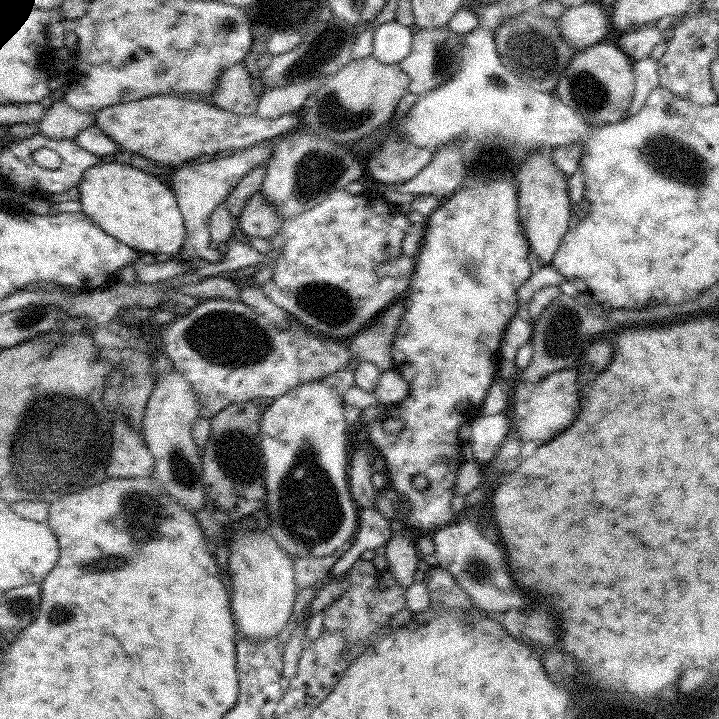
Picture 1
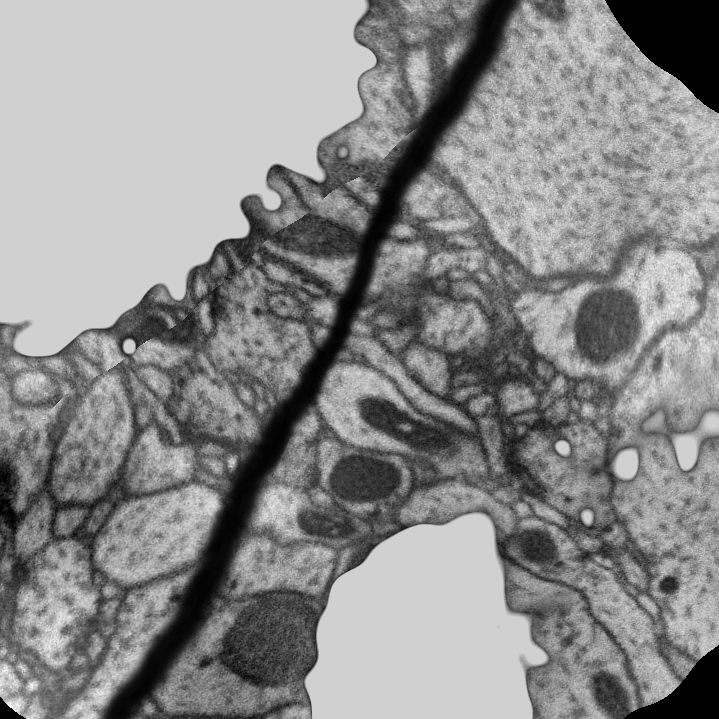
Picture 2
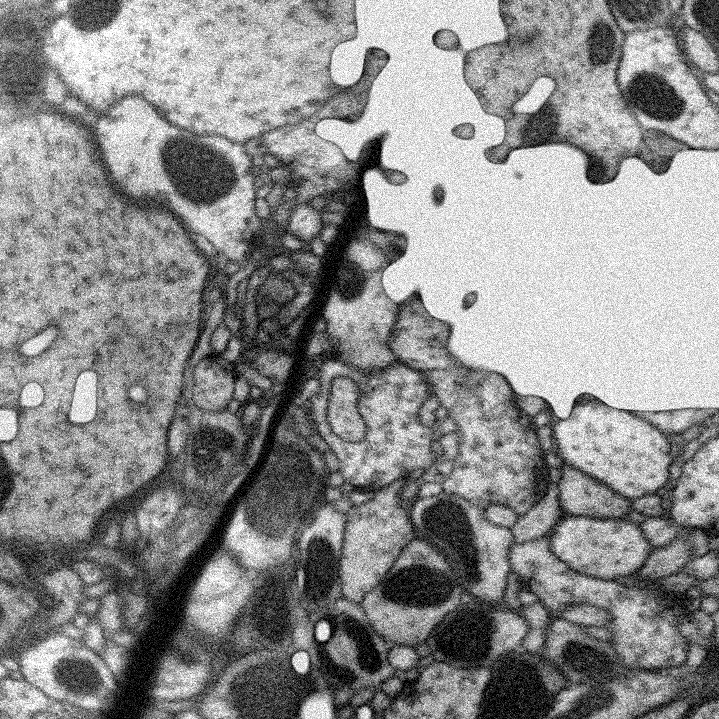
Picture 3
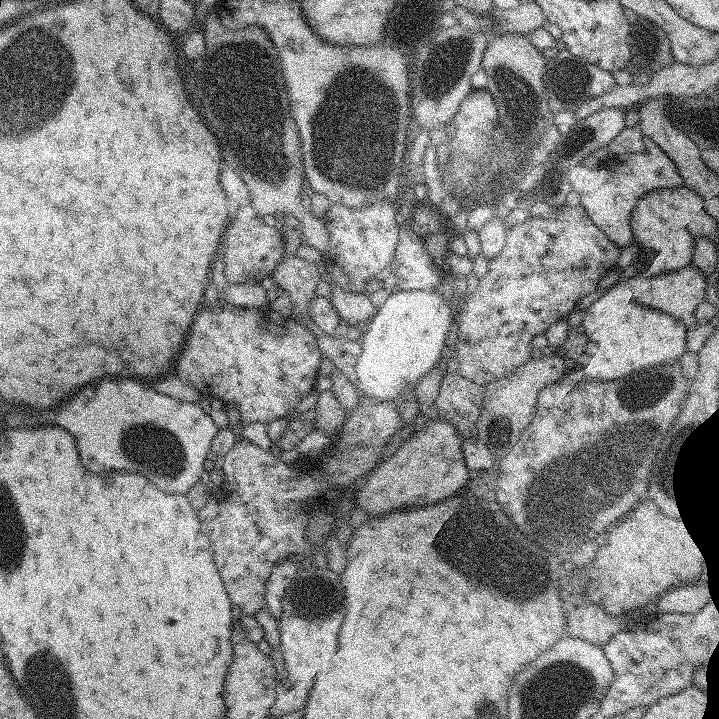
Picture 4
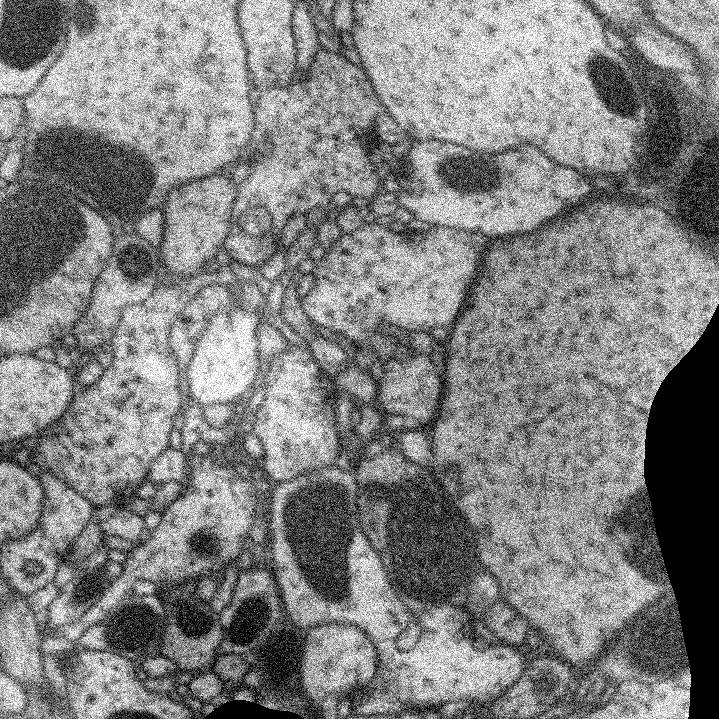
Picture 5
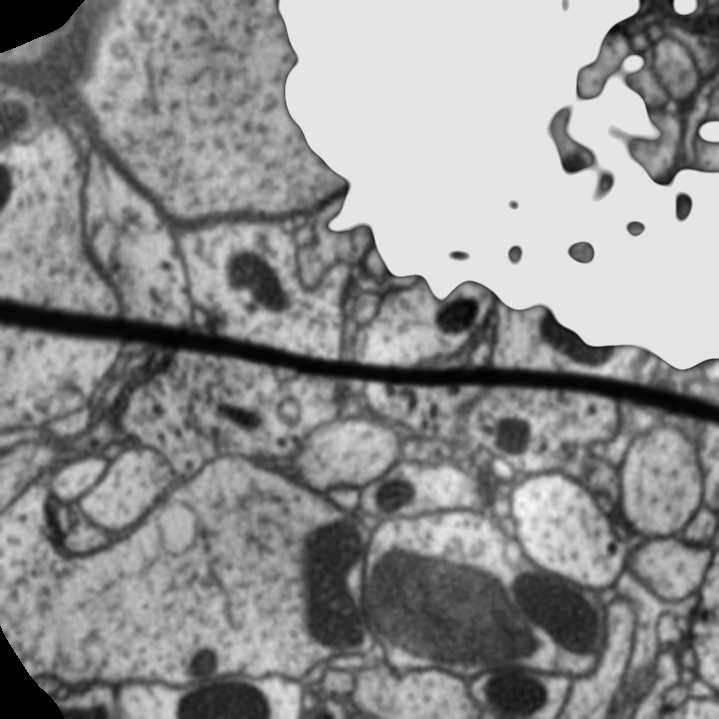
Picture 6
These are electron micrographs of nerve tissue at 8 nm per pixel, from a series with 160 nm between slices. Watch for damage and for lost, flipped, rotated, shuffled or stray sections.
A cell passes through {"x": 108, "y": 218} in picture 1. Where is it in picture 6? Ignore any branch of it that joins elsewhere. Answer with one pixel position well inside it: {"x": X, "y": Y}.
{"x": 558, "y": 525}

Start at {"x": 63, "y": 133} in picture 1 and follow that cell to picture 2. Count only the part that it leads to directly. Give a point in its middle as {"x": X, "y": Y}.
{"x": 32, "y": 534}

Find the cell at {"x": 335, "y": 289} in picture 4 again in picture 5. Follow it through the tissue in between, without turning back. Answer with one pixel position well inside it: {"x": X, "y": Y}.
{"x": 269, "y": 342}

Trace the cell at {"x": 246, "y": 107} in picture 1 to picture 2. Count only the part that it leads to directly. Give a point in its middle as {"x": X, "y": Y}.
{"x": 30, "y": 387}

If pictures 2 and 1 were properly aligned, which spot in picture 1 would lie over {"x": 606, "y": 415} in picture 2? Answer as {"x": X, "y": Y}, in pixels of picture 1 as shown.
{"x": 423, "y": 600}

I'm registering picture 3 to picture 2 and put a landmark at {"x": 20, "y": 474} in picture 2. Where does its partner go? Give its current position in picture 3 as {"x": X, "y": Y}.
{"x": 670, "y": 579}

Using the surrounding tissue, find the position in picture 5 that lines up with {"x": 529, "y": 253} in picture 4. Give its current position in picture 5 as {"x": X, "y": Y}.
{"x": 128, "y": 443}

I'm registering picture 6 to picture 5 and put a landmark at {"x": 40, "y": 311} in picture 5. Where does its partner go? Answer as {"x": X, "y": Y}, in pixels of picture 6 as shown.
{"x": 471, "y": 556}

